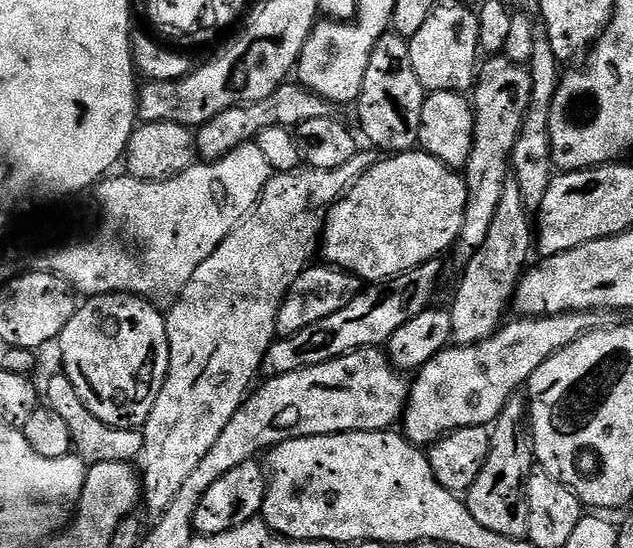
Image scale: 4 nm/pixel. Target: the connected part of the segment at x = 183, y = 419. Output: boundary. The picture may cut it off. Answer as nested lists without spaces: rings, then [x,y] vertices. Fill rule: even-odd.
[[[361,150],[350,157],[346,165],[338,165],[338,169],[304,165],[294,171],[273,174],[253,210],[218,245],[214,253],[202,261],[198,269],[194,269],[194,277],[190,277],[188,284],[180,291],[176,304],[167,308],[168,344],[172,356],[162,393],[158,393],[158,401],[154,401],[154,409],[150,409],[150,417],[142,428],[144,448],[138,460],[142,472],[142,503],[145,508],[148,506],[152,517],[159,517],[170,509],[170,501],[178,497],[178,489],[182,489],[190,473],[194,473],[198,461],[210,453],[222,429],[230,425],[230,417],[238,413],[253,390],[257,382],[256,374],[261,374],[266,353],[278,338],[276,322],[284,298],[288,296],[294,281],[313,262],[312,254],[315,251],[317,254],[321,246],[328,210],[344,198],[348,188],[378,162],[377,156],[372,156],[373,152],[368,151]]]

